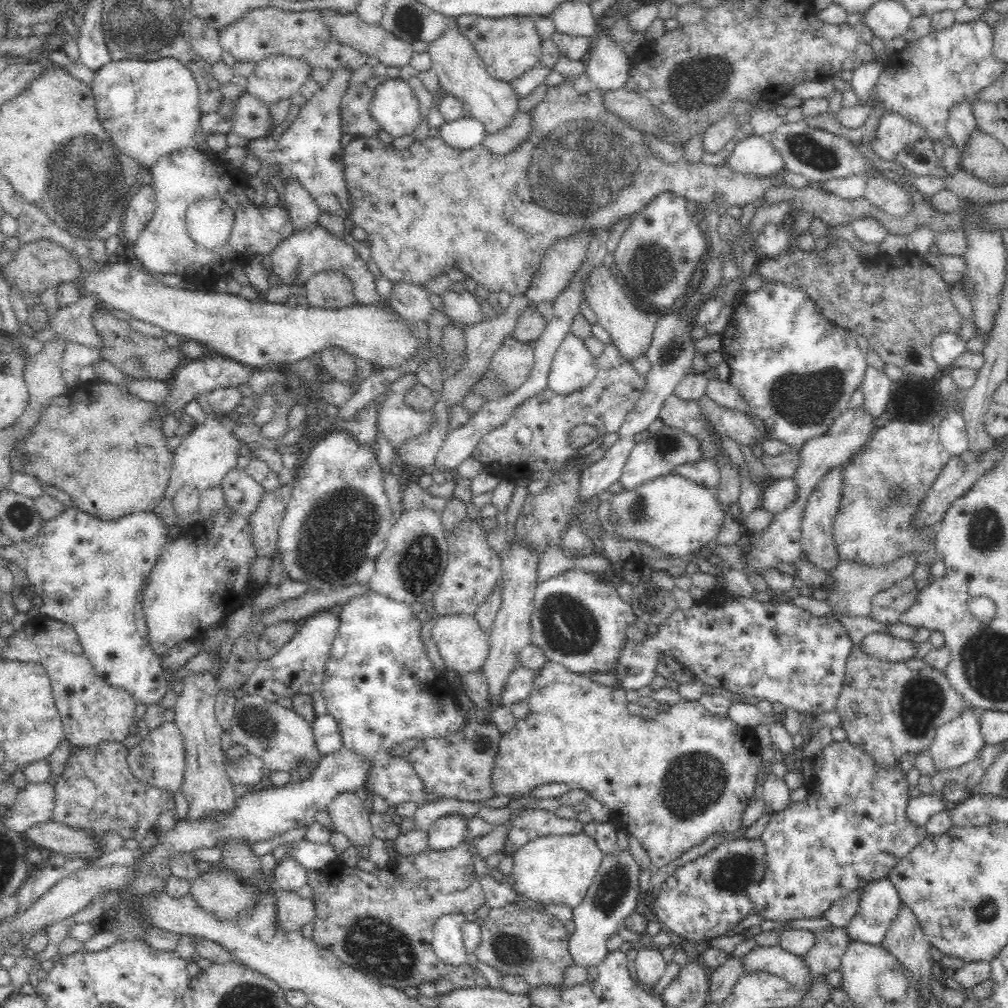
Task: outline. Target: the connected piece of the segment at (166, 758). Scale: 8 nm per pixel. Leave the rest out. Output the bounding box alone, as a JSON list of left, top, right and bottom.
[127,721,185,792]

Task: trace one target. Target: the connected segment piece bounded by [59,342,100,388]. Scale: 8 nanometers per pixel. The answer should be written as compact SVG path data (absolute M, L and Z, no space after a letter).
M65 342L62 352L61 367L62 379L68 383L68 388L78 384L78 372L86 365L100 359L100 349L82 346L76 342Z

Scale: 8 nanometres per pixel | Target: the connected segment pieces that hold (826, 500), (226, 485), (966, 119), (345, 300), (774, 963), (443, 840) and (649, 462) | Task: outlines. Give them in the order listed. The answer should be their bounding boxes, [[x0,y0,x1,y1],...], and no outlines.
[[802,465,843,570],[221,469,264,518],[946,99,977,170],[303,270,356,308],[741,944,809,987],[428,811,469,851],[619,425,704,489]]

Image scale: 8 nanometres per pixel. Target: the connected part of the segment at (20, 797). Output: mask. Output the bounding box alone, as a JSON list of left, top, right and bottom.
[2,780,53,833]

